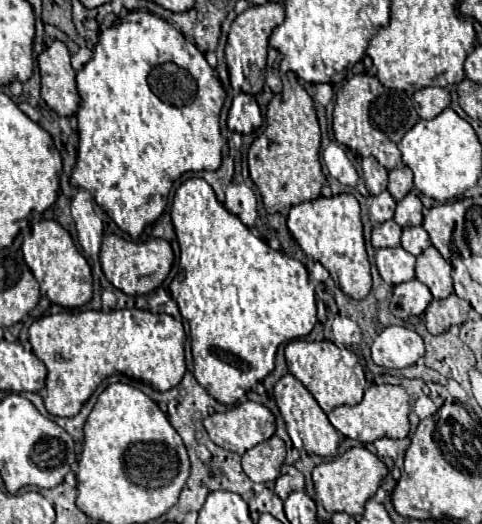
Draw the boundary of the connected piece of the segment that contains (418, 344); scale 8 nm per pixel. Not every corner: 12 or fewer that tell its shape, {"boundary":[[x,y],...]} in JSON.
{"boundary":[[387,326],[371,354],[381,368],[407,368],[425,354],[417,332]]}

